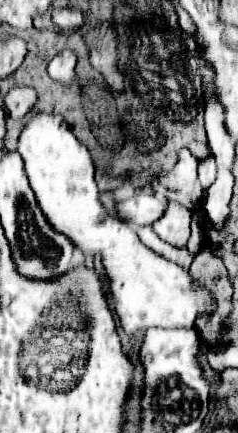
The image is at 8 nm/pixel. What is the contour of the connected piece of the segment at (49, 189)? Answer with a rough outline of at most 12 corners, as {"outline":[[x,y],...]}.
{"outline":[[33,116],[17,152],[51,228],[101,260],[125,334],[195,328],[211,292],[99,200],[89,150]]}

